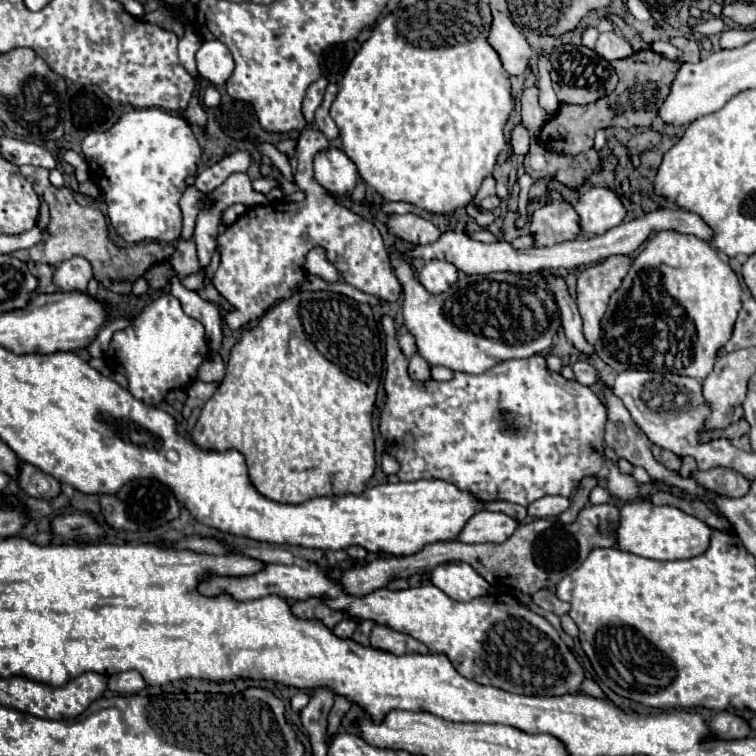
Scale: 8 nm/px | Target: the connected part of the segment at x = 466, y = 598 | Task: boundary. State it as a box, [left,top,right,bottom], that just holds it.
[432,562,492,602]

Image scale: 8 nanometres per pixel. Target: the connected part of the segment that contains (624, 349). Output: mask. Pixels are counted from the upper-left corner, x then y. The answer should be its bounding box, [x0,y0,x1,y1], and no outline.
[596,230,742,382]

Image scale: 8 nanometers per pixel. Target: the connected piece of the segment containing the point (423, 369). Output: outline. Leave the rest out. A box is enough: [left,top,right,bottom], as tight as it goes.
[408,354,430,382]

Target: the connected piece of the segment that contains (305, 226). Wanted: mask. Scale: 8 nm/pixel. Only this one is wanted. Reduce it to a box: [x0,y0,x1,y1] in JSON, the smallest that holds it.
[212,78,402,330]

